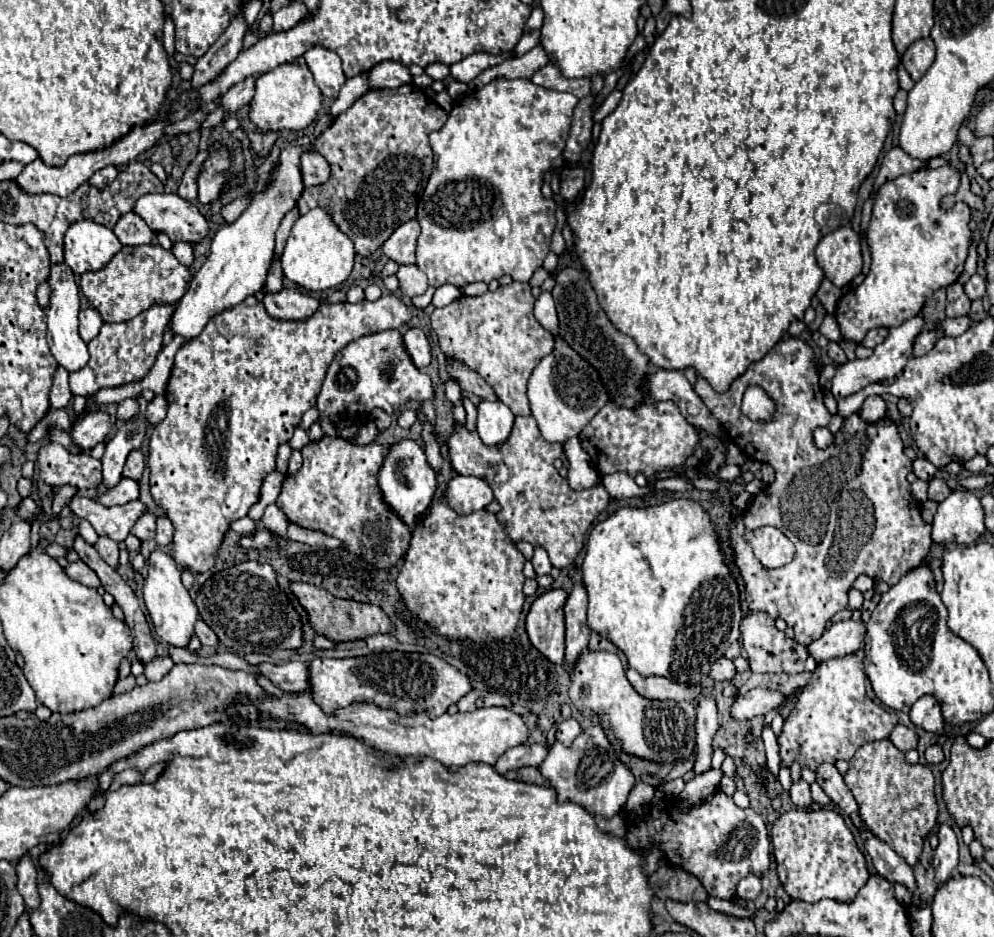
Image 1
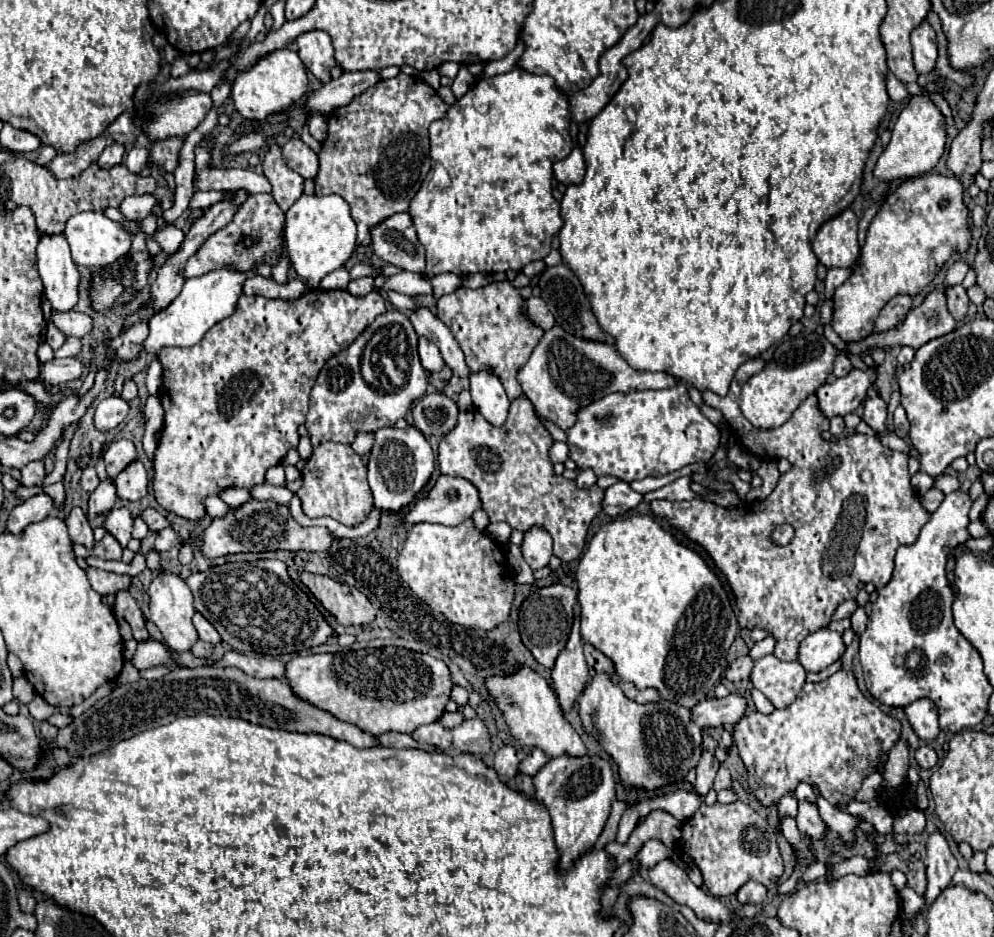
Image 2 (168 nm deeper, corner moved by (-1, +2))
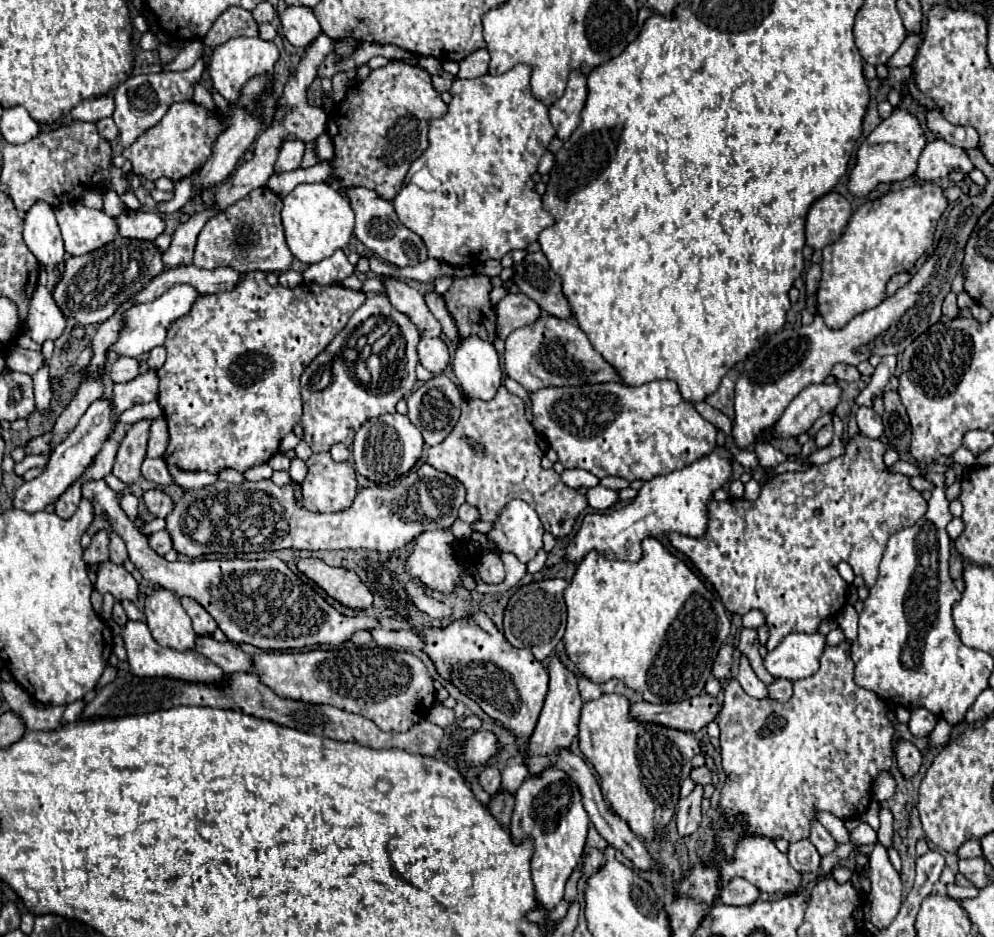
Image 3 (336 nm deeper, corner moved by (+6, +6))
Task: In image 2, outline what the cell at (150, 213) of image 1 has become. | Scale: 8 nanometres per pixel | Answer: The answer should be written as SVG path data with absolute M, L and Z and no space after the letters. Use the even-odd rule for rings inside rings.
M143 194L143 196L129 196L121 202L119 210L125 214L129 220L143 220L145 216L151 214L153 206L157 206L159 200L153 194Z

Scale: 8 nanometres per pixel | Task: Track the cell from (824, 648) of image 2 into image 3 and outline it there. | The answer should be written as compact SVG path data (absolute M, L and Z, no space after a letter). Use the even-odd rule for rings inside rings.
M788 634L774 650L764 658L764 668L774 678L800 680L812 676L818 670L820 654L826 646L822 634Z

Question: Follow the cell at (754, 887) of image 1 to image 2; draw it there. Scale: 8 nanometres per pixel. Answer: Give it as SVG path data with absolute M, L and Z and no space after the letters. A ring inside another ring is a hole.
M747 882L745 886L739 888L737 892L737 900L741 904L757 904L757 902L763 902L765 900L765 894L767 894L767 888L759 882Z

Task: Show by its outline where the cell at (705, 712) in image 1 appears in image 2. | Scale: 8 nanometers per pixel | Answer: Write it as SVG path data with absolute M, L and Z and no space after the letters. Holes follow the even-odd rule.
M709 734L703 736L703 752L701 752L701 758L699 758L699 764L697 764L697 780L695 780L695 790L699 796L705 796L711 786L713 786L713 780L715 780L715 774L719 770L719 762L715 758L715 750L717 750L717 740Z

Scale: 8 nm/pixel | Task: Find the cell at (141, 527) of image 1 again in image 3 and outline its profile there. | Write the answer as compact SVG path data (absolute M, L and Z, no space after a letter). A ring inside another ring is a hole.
M158 488L146 490L144 492L144 502L146 502L148 510L158 518L166 518L172 512L172 506L174 506L172 498L164 490L158 490Z

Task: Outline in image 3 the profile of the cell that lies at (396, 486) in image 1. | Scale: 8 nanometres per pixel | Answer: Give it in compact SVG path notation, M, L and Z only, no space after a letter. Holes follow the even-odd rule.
M382 414L378 418L370 418L360 426L352 444L352 456L356 462L356 472L366 476L376 484L390 484L402 474L406 474L422 454L422 434L420 430L402 414Z

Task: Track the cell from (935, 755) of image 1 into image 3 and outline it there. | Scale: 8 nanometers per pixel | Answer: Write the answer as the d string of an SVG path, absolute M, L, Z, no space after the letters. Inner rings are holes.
M898 740L896 742L896 762L898 762L902 776L912 778L914 774L918 774L920 766L922 766L922 754L912 742Z

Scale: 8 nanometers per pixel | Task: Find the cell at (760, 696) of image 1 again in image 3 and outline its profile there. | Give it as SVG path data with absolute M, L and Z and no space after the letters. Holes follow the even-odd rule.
M700 694L676 704L648 704L640 698L632 698L630 702L632 718L638 722L652 722L684 732L698 732L720 712L720 704L708 694Z

